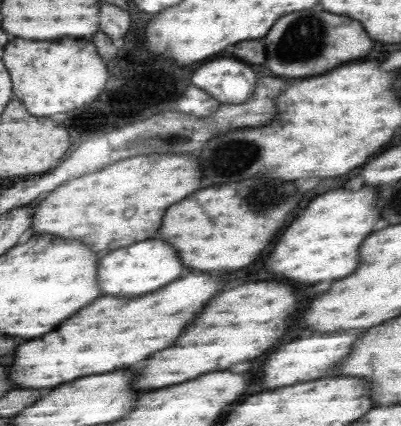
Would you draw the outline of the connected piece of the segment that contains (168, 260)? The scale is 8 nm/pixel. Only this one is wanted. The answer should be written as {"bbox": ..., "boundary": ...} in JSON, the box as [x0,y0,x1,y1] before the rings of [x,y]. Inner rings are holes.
{"bbox":[99,241,183,297],"boundary":[[[139,241],[137,244],[129,245],[101,254],[100,263],[103,263],[103,269],[99,269],[99,281],[103,281],[103,293],[105,295],[121,295],[121,297],[143,297],[147,293],[153,293],[161,289],[163,285],[169,285],[175,281],[181,271],[183,263],[177,257],[175,249],[161,241]]]}

